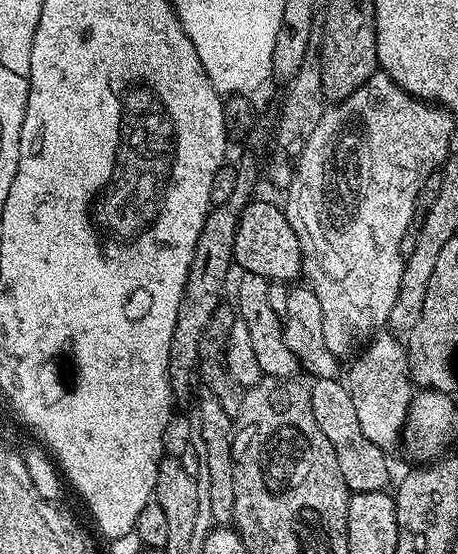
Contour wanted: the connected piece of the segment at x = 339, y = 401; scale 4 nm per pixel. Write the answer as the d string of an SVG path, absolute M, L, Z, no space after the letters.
M337 377L314 378L309 387L312 416L316 416L316 424L320 424L320 432L328 436L328 442L336 452L336 460L340 463L340 476L344 476L344 484L353 493L376 492L386 490L390 482L390 462L387 451L382 450L364 436L360 428L359 417L356 416L352 396L347 390L347 383Z

